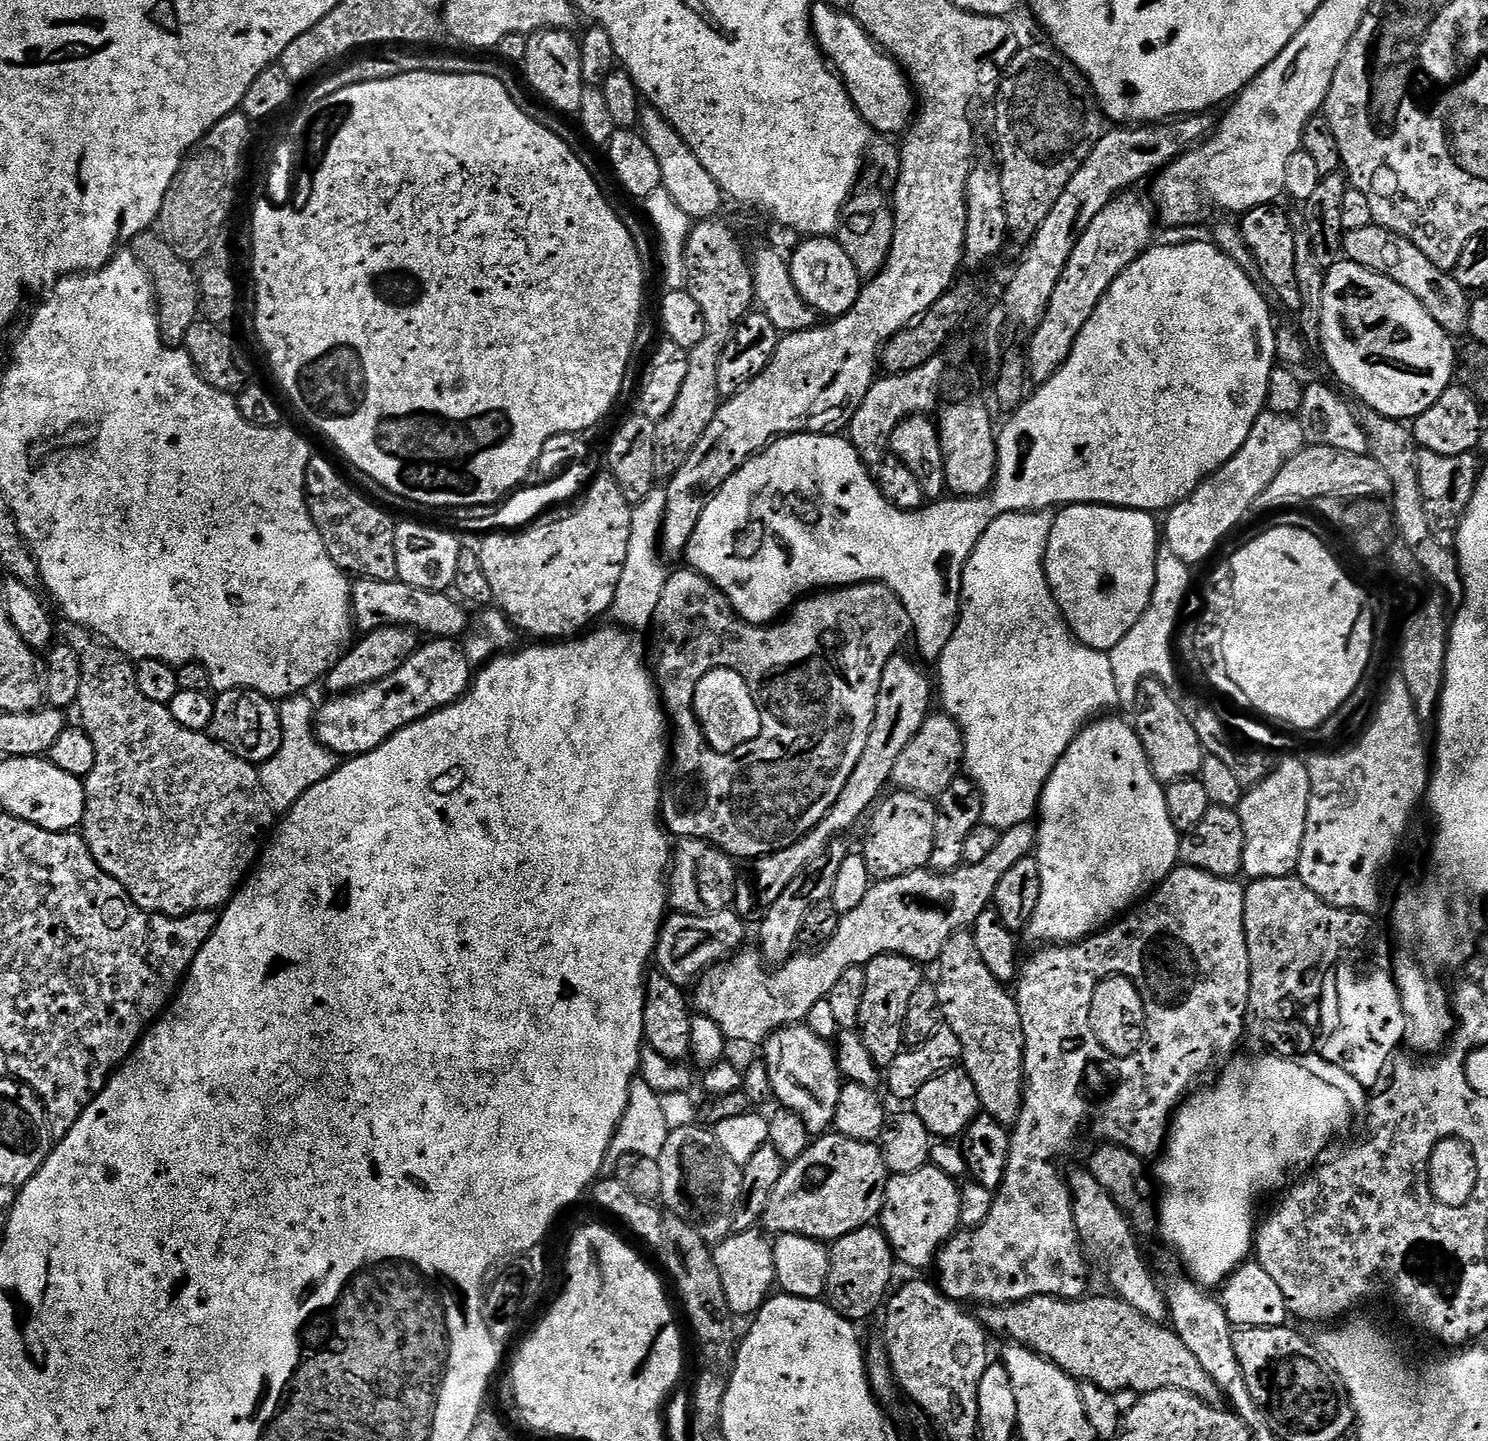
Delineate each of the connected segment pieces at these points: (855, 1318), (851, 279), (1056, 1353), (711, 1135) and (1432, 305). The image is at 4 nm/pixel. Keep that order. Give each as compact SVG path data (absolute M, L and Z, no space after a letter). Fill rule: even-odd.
M879 1226L859 1228L838 1238L828 1254L827 1303L832 1305L839 1316L845 1316L853 1322L861 1322L876 1311L877 1315L893 1287L892 1264L894 1265L892 1244Z
M804 238L801 241L796 248L796 253L790 256L792 281L797 290L802 294L802 298L823 317L835 318L846 315L858 302L862 287L861 274L850 260L850 254L846 254L846 250L836 238Z
M1085 1295L1078 1300L1035 1296L1029 1300L1020 1300L1016 1304L993 1304L981 1307L978 1319L993 1337L1005 1336L1005 1341L1025 1344L1032 1352L1053 1360L1069 1376L1085 1385L1097 1384L1108 1392L1136 1392L1135 1394L1173 1388L1186 1390L1209 1402L1221 1399L1222 1391L1219 1385L1202 1368L1202 1362L1198 1362L1190 1346L1186 1346L1186 1342L1182 1342L1182 1338L1172 1331L1171 1327L1138 1314L1134 1306L1115 1295L1092 1295Z
M699 1123L671 1129L666 1138L666 1146L662 1146L659 1162L662 1170L659 1199L680 1219L677 1221L698 1230L698 1234L710 1246L721 1244L727 1236L731 1236L734 1228L734 1208L741 1205L744 1169L734 1162L734 1158L730 1158L730 1154L726 1154L726 1150L722 1150L722 1146L718 1146L715 1131Z
M1373 223L1362 226L1362 230L1344 233L1343 255L1352 263L1369 268L1371 272L1389 276L1398 282L1398 286L1414 294L1414 298L1426 306L1430 318L1434 318L1434 322L1438 322L1438 326L1442 326L1442 330L1449 336L1459 338L1468 332L1472 309L1469 289L1460 285L1452 272L1434 266L1434 262L1430 262L1430 258L1426 258L1426 254L1422 254L1422 250L1418 250L1410 238Z

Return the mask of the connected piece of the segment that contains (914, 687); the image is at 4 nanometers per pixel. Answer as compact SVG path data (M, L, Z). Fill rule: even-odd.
M904 654L890 658L886 670L882 672L876 721L870 730L866 750L862 750L862 758L858 758L858 766L854 766L854 774L850 774L842 794L838 794L838 802L828 811L826 818L822 818L822 822L818 822L818 826L811 828L801 840L794 842L794 846L769 856L759 856L745 867L748 868L745 872L743 869L737 875L734 908L741 917L759 921L770 910L770 906L778 902L786 886L790 886L790 882L794 882L794 878L798 878L798 874L802 874L802 870L806 870L806 866L810 866L818 854L827 850L832 840L843 837L843 832L850 831L864 815L864 819L869 815L870 809L881 799L885 791L883 788L889 787L898 754L906 750L908 743L918 735L924 721L928 719L932 696L934 700L933 685L932 688L928 685L923 670L914 661L907 660Z

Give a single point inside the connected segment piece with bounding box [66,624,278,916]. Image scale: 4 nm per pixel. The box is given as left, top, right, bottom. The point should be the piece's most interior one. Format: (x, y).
(177, 818)

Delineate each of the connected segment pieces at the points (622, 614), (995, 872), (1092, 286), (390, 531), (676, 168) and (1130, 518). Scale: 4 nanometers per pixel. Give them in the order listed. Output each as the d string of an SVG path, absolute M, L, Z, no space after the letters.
M657 486L650 494L646 494L646 498L635 505L632 510L630 542L626 546L626 562L622 570L622 578L618 578L618 590L614 590L614 602L607 611L607 615L612 616L611 623L625 630L651 629L652 619L658 610L658 602L662 598L662 590L666 590L670 568L667 568L669 565L662 559L660 531L666 514L667 502L667 491Z
M1017 822L1013 828L1001 831L998 846L994 846L994 851L982 862L963 863L952 872L921 870L907 872L904 876L877 879L858 907L841 915L838 934L834 934L830 942L821 944L818 950L804 950L804 953L801 951L792 955L786 963L773 968L769 967L759 951L741 950L735 956L730 956L720 964L713 964L706 969L694 984L695 1011L710 1018L712 1022L718 1022L718 1026L729 1041L745 1040L748 1044L763 1045L779 1028L803 1025L814 1006L827 1000L838 983L838 978L842 978L846 970L864 968L879 956L889 958L905 956L921 966L927 966L931 960L932 963L939 961L946 942L950 942L953 934L961 929L971 929L978 916L990 908L996 898L998 882L1006 878L1006 873L1017 862L1022 862L1033 855L1037 835L1038 828L1035 823Z
M1129 190L1115 196L1096 215L1094 222L1090 222L1086 234L1078 238L1078 246L1074 246L1074 254L1070 254L1066 270L1062 270L1062 278L1058 278L1058 286L1054 286L1050 306L1046 306L1046 314L1031 333L1032 341L1026 347L1027 371L1033 381L1036 379L1037 385L1045 384L1067 362L1070 350L1074 350L1074 342L1078 342L1078 334L1082 334L1082 326L1086 326L1090 314L1094 314L1114 278L1118 278L1118 274L1148 251L1153 243L1153 209L1147 203L1144 205L1134 193Z
M313 454L306 466L304 475L304 491L308 498L308 512L312 516L318 534L322 534L322 542L330 554L330 558L349 577L361 580L381 580L390 582L398 577L398 557L394 551L394 534L397 521L391 520L382 509L363 496L356 493L346 481L340 477L340 472L320 454Z
M651 106L641 107L638 128L650 150L654 150L654 156L660 160L658 170L662 174L662 186L674 202L691 218L715 217L719 213L716 211L719 210L720 203L725 203L726 197L718 182L710 178L706 166L702 166L702 162L678 134L678 130L674 130L674 126L670 126L670 122L662 118L660 111Z
M1069 504L1061 507L1055 518L1044 555L1044 573L1052 588L1052 596L1072 635L1088 648L1109 653L1130 633L1150 606L1155 586L1156 555L1162 545L1157 517L1133 508L1112 508L1109 504Z

